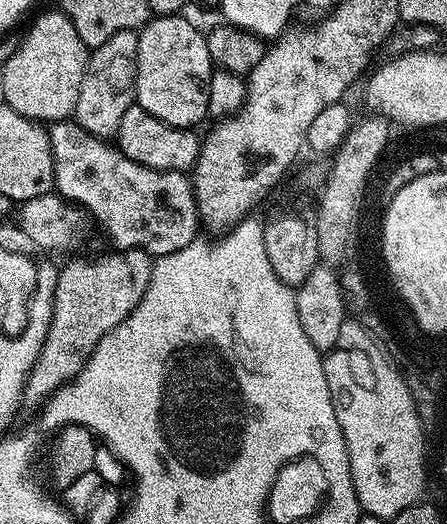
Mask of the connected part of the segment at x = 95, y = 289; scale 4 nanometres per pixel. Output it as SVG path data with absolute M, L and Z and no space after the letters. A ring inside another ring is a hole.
M121 249L117 255L97 255L94 259L73 259L57 272L53 294L53 316L39 357L29 370L23 392L24 402L40 408L58 389L80 374L95 345L115 325L119 325L143 301L151 281L154 260L145 251Z

